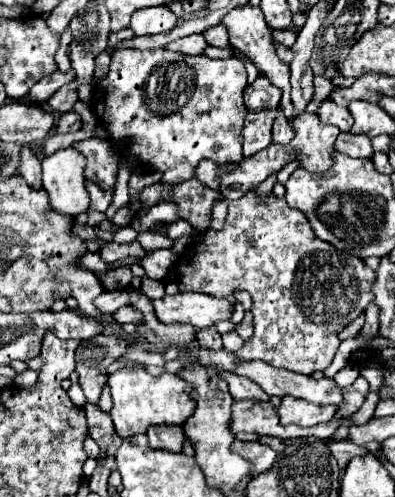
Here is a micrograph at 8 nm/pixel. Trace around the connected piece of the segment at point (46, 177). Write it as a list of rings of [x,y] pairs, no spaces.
[[[76,148],[58,150],[58,152],[54,152],[42,160],[44,190],[50,194],[50,204],[56,212],[74,218],[74,216],[88,210],[90,198],[88,198],[86,180],[84,180],[84,166],[86,166],[86,158]]]

